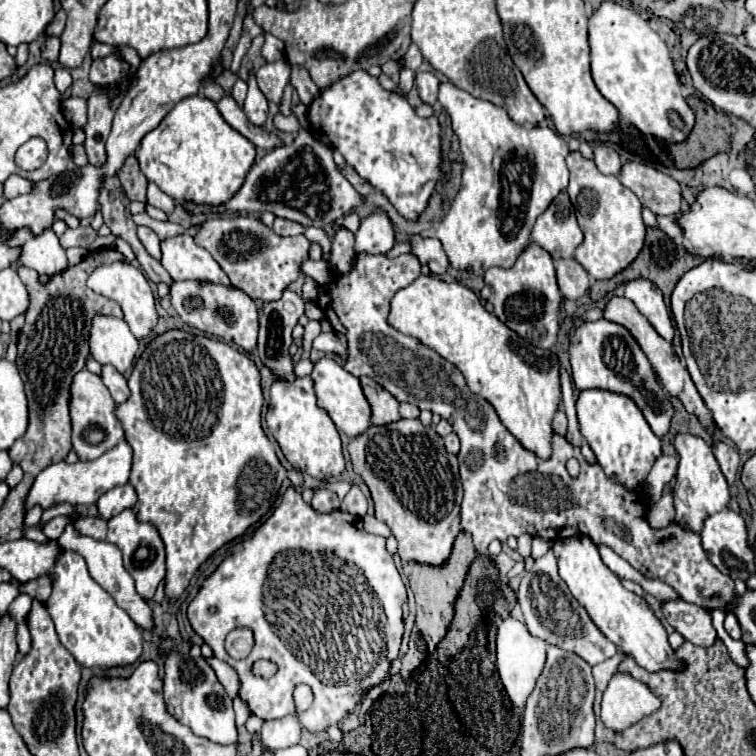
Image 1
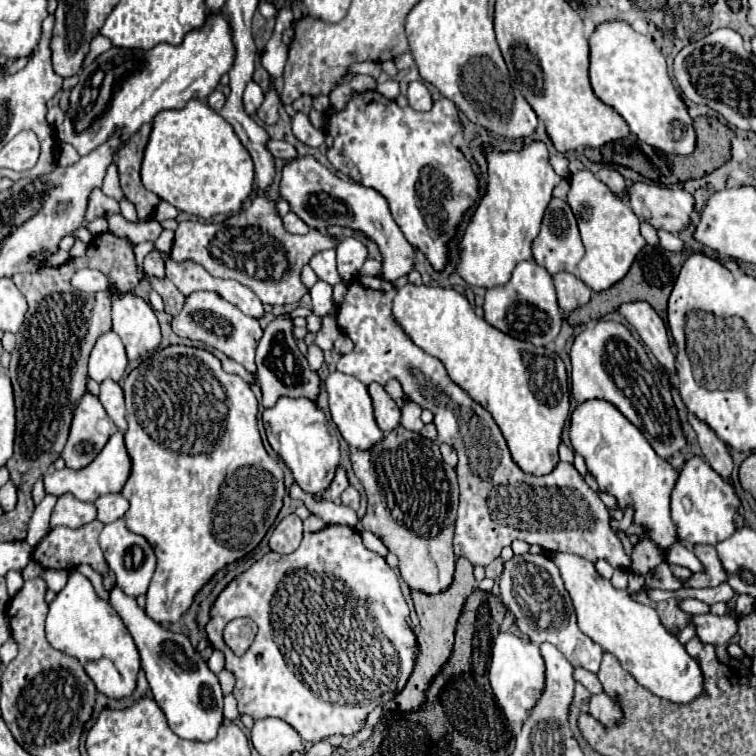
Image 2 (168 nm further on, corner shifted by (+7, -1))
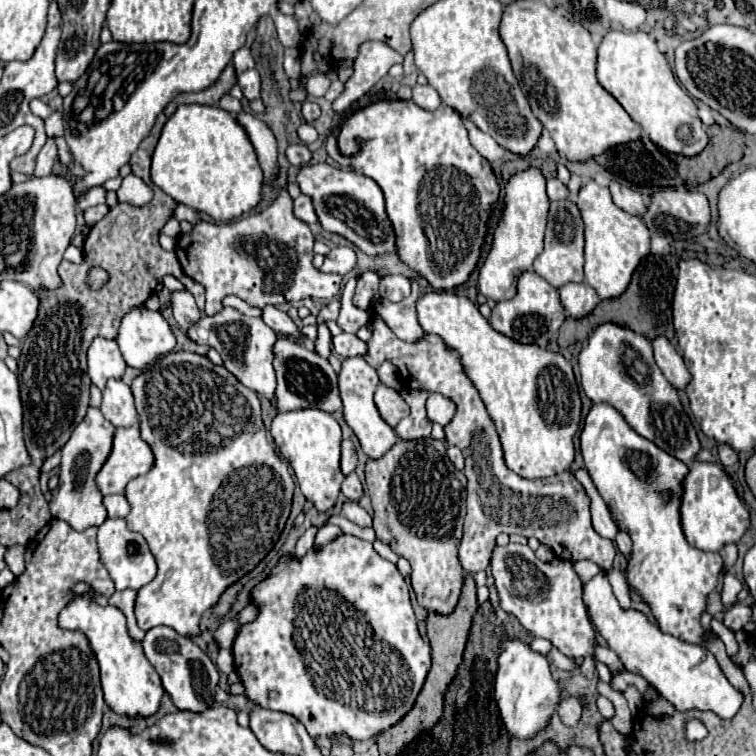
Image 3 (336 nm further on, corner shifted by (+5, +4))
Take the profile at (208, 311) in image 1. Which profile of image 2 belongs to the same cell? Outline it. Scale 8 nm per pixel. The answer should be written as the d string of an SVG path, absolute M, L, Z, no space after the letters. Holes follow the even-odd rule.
M195 291L195 293L187 295L185 307L181 309L181 313L177 317L173 317L171 327L179 337L203 341L205 345L209 345L213 349L219 349L221 353L225 353L233 361L241 363L247 371L255 373L255 369L257 369L255 367L255 347L257 347L257 343L263 335L261 325L259 325L257 319L245 315L241 309L227 303L217 293Z

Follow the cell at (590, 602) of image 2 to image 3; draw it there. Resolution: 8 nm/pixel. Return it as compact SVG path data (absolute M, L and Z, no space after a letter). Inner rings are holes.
M599 572L595 578L591 578L589 582L583 584L583 602L585 602L587 610L589 610L591 622L597 626L601 636L607 640L609 648L621 658L627 672L643 676L665 700L669 700L675 706L675 710L715 712L719 718L733 718L737 714L737 710L743 704L743 694L729 684L729 680L725 678L723 670L719 668L715 656L707 648L703 648L699 644L689 644L689 642L683 642L683 640L679 640L679 638L675 638L671 634L663 634L659 630L659 626L655 622L649 622L645 618L645 614L641 614L641 612L621 610L605 572Z

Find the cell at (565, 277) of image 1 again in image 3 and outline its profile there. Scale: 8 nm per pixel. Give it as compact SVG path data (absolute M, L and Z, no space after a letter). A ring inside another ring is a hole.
M569 282L559 290L559 294L561 294L561 304L569 318L585 318L601 302L595 290L585 282L581 284Z

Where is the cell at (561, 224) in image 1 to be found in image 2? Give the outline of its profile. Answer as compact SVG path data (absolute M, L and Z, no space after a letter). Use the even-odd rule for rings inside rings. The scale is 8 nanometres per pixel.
M551 199L549 207L545 211L543 223L541 223L541 231L539 231L537 239L533 239L533 259L539 265L543 265L551 275L555 275L559 271L575 273L577 263L581 261L583 253L585 253L585 249L583 249L579 229L577 229L577 221L575 221L571 207L563 199Z

